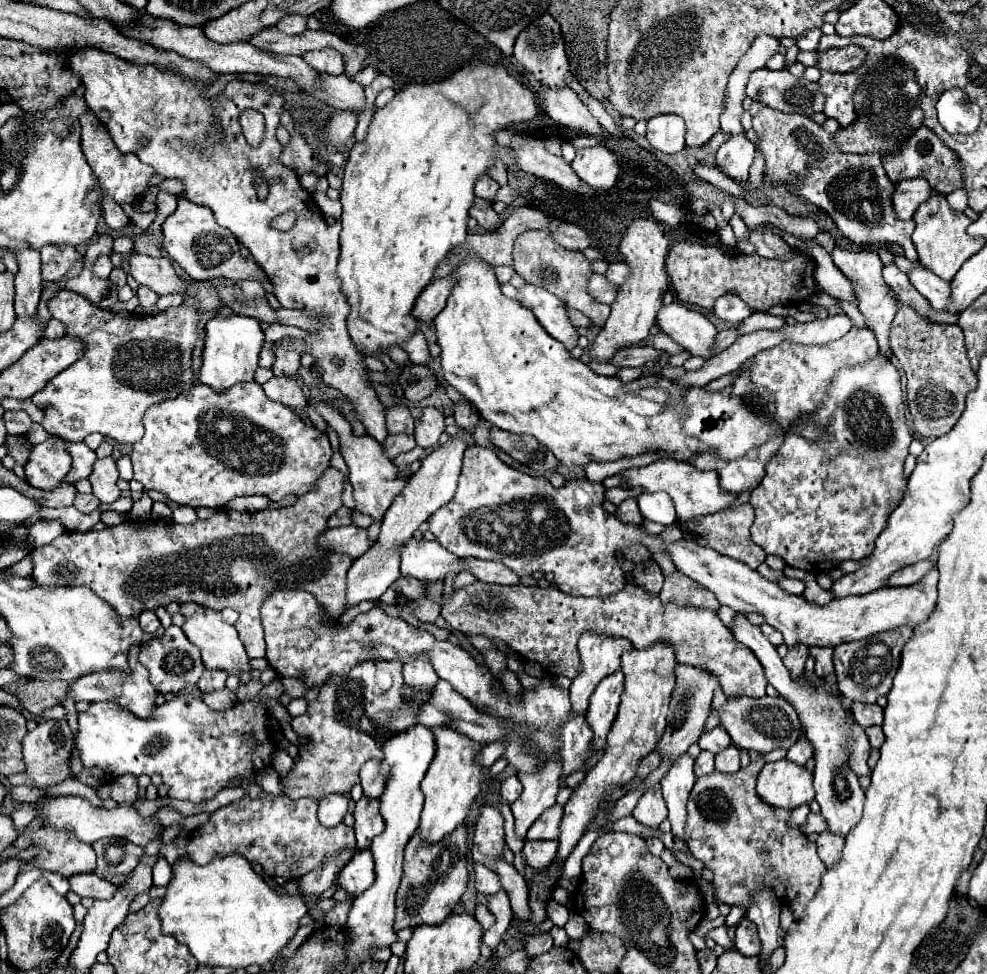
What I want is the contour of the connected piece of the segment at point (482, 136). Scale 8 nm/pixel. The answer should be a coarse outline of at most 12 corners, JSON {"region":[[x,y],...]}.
{"region":[[481,62],[373,114],[341,188],[367,354],[467,240],[493,132],[539,112]]}

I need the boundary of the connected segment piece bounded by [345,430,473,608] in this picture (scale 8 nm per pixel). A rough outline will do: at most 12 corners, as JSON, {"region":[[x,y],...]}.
{"region":[[473,432],[433,450],[347,574],[347,608],[401,576],[399,546],[457,488]]}

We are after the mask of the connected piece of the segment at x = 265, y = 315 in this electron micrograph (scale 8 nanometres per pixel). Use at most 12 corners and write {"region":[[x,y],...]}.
{"region":[[255,280],[213,282],[235,314],[273,324],[275,312]]}

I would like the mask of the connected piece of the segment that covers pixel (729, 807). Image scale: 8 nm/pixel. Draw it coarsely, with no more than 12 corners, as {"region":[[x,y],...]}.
{"region":[[765,755],[697,778],[685,842],[719,902],[773,888],[799,918],[827,868],[757,800]]}

